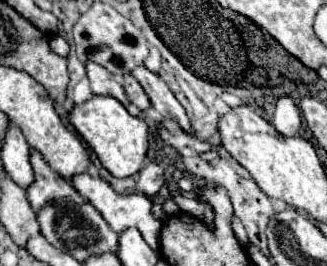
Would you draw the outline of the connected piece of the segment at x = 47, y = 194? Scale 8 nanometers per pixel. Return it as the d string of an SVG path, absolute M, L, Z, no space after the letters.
M36 149L30 151L30 165L34 171L34 183L26 189L26 197L32 205L32 209L42 209L44 205L48 205L50 201L72 201L82 205L84 197L80 197L80 193L76 193L76 189L72 187L72 183L64 177L60 177L56 171L48 169L48 165L44 165L44 159L40 157L40 153L36 153Z

